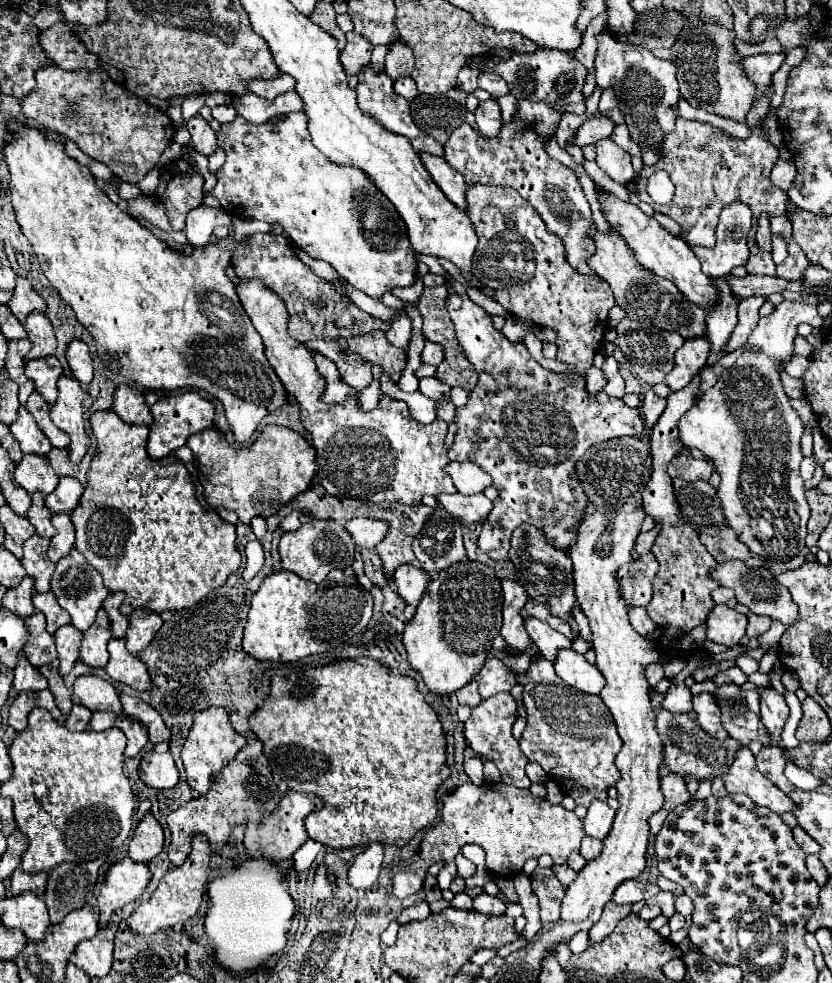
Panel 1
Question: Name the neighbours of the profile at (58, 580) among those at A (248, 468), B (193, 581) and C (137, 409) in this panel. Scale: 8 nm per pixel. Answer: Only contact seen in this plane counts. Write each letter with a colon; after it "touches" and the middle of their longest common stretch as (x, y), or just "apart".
A: apart
B: touches (94, 567)
C: apart

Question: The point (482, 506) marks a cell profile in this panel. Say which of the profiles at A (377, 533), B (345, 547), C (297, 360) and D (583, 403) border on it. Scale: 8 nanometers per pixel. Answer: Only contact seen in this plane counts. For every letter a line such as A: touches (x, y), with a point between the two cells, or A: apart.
A: apart
B: apart
C: touches (446, 493)
D: touches (490, 512)

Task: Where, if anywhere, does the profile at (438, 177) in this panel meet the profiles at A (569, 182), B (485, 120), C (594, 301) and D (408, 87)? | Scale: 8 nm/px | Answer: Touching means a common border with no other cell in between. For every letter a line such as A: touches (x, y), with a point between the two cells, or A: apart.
A: touches (455, 169)
B: apart
C: touches (465, 198)
D: apart

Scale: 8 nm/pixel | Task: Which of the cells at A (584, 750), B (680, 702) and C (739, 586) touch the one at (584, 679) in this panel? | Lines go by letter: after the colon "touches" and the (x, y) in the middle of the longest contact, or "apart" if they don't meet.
A: touches (571, 686)
B: apart
C: apart

